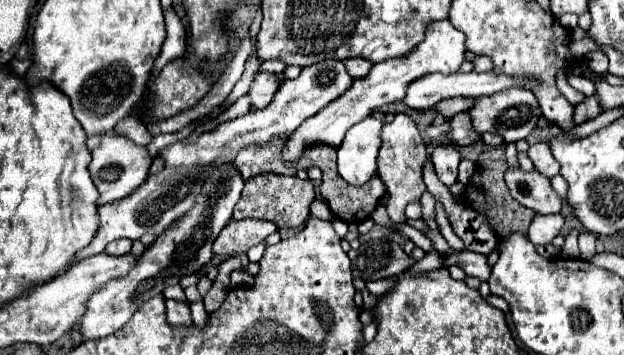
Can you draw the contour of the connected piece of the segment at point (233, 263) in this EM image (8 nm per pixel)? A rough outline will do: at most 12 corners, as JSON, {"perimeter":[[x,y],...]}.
{"perimeter":[[238,257],[218,266],[203,297],[208,313],[221,306],[230,289],[230,272],[242,268]]}

